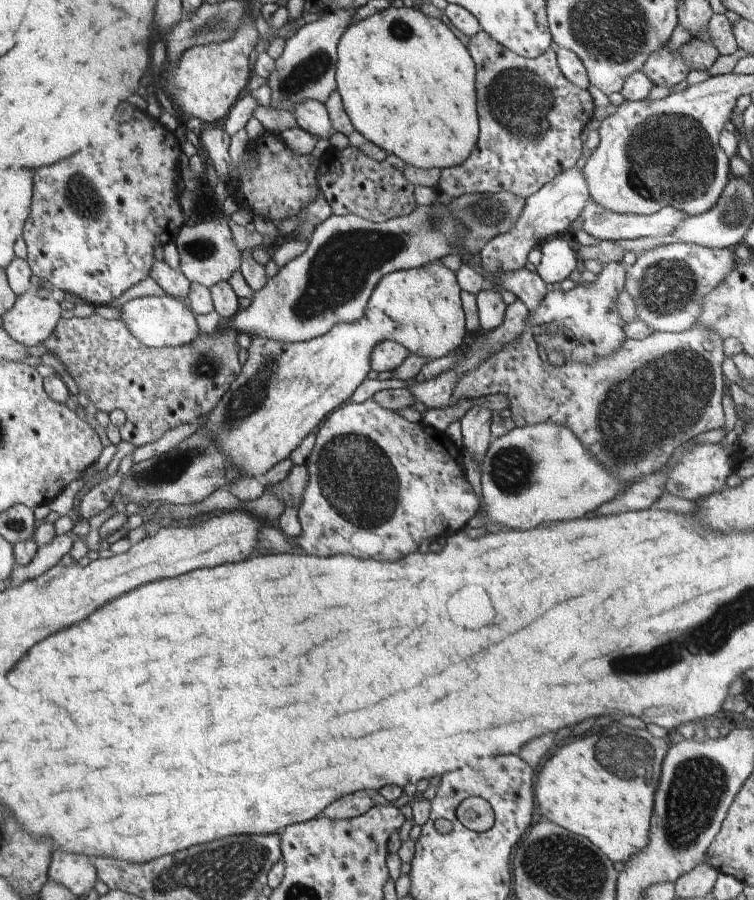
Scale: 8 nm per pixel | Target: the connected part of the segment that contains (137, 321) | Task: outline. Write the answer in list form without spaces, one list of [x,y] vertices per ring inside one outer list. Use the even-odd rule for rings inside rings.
[[[168,294],[164,296],[148,295],[123,304],[120,318],[129,327],[134,338],[137,338],[142,344],[152,348],[162,348],[188,344],[200,334],[193,313],[180,298],[174,298]]]

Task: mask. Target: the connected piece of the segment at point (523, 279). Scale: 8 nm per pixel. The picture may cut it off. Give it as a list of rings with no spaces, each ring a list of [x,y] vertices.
[[[517,271],[499,275],[494,282],[501,290],[511,290],[519,299],[522,299],[529,310],[534,310],[539,301],[539,296],[548,292],[546,283],[536,272]]]

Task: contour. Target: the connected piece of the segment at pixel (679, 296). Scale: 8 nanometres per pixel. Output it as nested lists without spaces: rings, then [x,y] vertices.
[[[670,243],[660,245],[638,253],[634,264],[627,266],[625,290],[636,301],[638,319],[642,319],[649,328],[665,333],[679,333],[696,325],[697,316],[701,311],[701,302],[735,266],[737,260],[733,254],[734,249],[713,249],[694,243]]]

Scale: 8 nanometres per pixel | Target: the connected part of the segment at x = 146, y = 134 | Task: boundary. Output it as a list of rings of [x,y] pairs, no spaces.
[[[122,102],[122,110],[114,114],[110,130],[102,132],[100,148],[90,146],[62,162],[37,168],[33,177],[32,210],[21,234],[27,248],[25,259],[33,274],[94,306],[110,305],[149,276],[155,264],[156,246],[170,243],[170,218],[166,210],[172,210],[172,243],[184,224],[176,198],[180,189],[176,188],[180,146],[174,134],[130,102]]]

